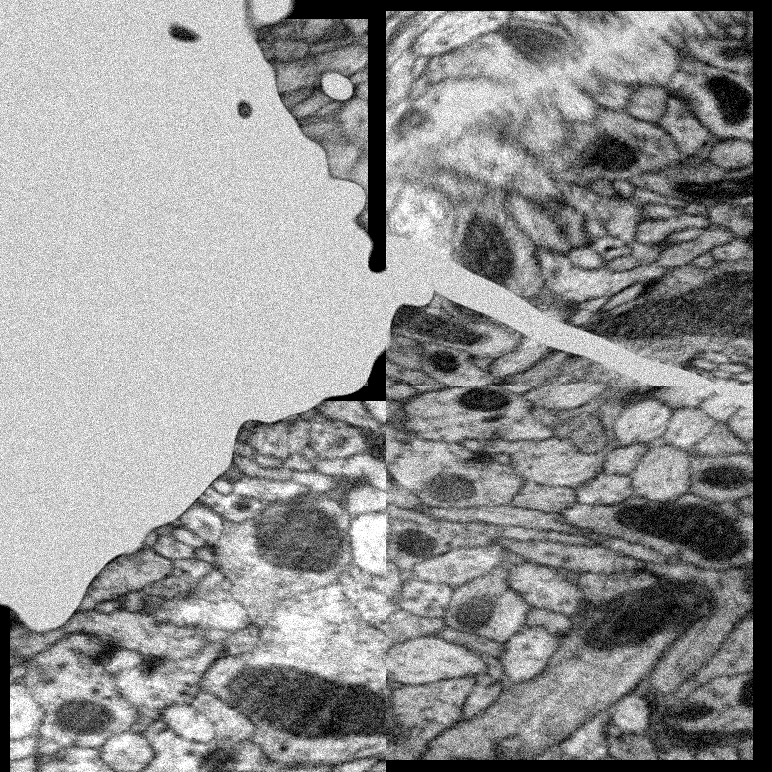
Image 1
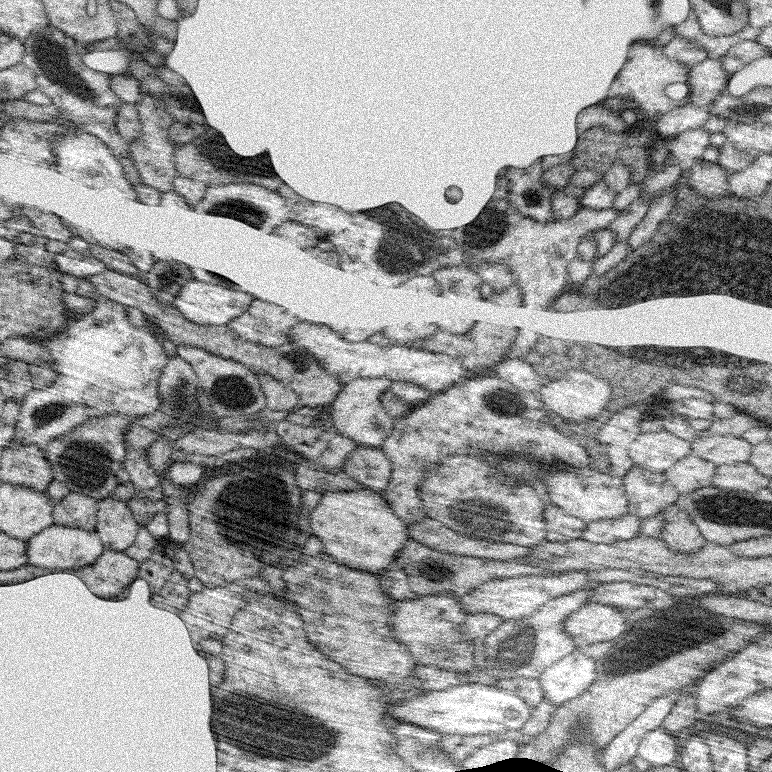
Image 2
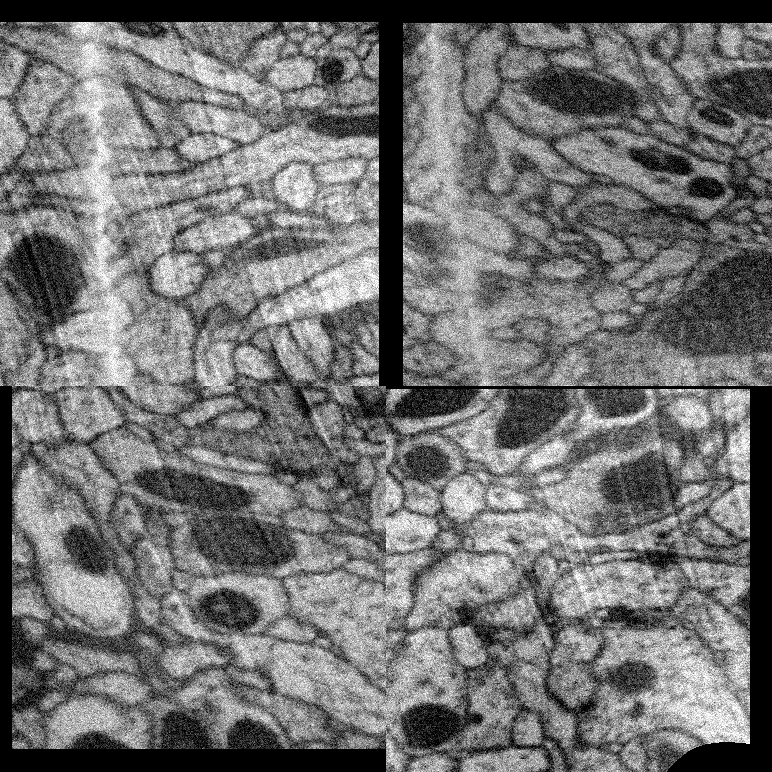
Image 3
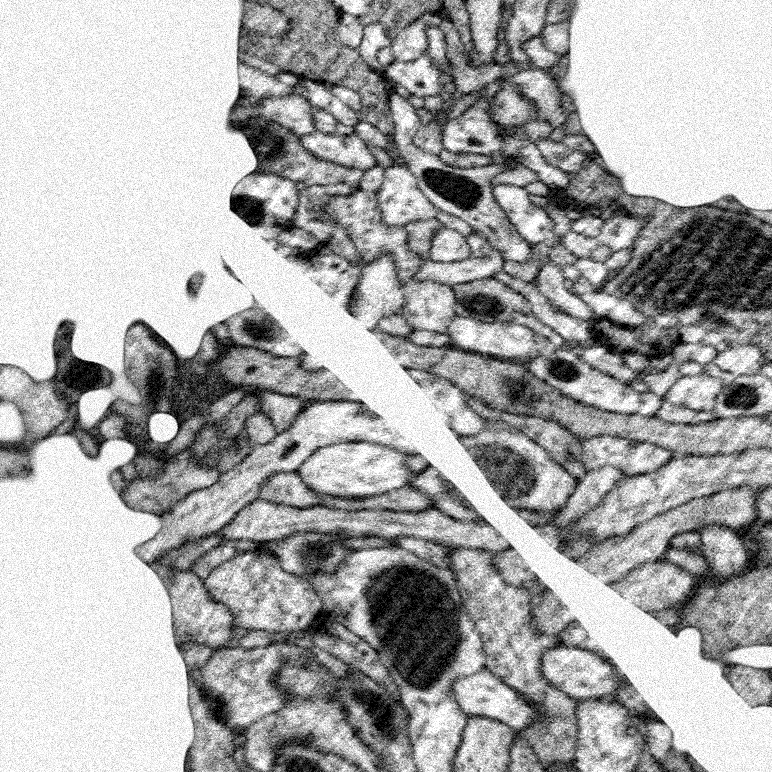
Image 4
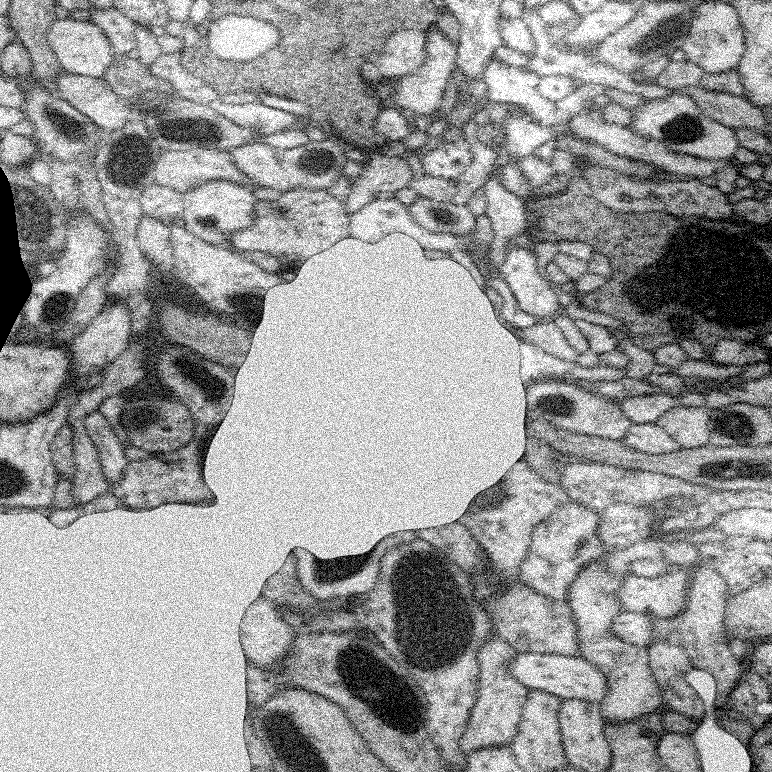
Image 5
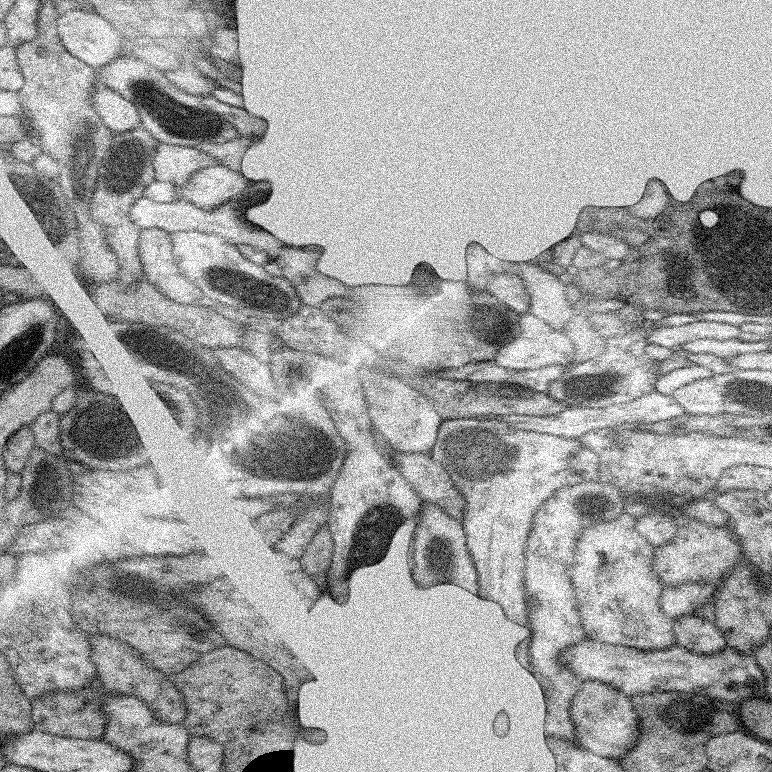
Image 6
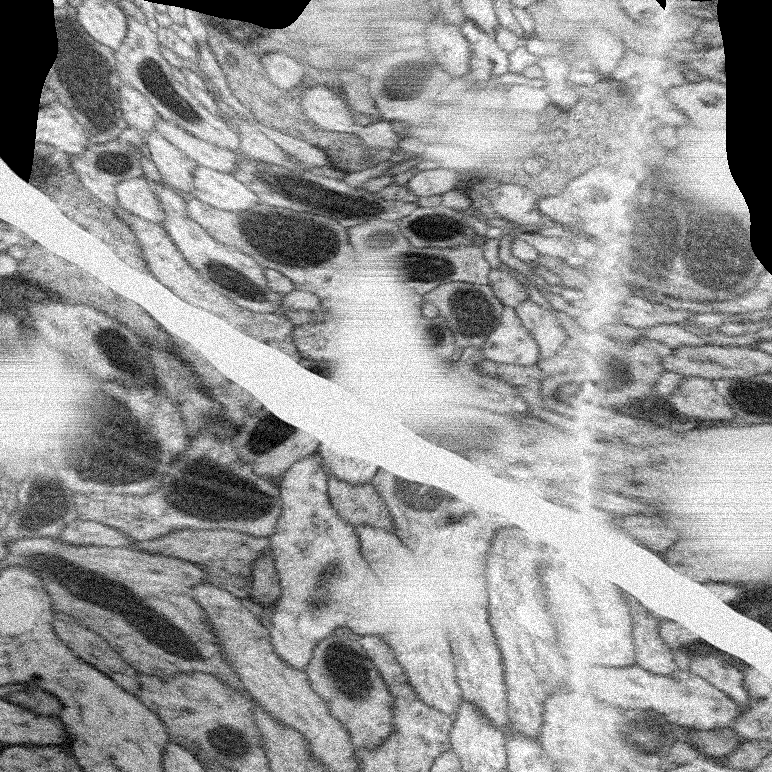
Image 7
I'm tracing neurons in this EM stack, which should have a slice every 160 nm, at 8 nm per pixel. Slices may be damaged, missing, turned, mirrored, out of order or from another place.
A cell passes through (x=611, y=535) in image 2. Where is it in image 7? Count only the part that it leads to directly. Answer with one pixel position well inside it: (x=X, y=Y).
(x=522, y=624)

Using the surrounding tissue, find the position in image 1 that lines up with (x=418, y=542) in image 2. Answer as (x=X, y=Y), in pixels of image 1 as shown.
(x=398, y=514)

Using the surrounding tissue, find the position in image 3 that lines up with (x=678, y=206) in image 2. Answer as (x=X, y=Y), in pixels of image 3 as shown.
(x=724, y=266)

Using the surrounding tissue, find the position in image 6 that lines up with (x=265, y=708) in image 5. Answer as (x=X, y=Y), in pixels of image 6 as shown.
(x=290, y=705)

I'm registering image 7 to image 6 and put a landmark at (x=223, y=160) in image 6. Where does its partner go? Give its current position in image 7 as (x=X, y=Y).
(x=229, y=174)

